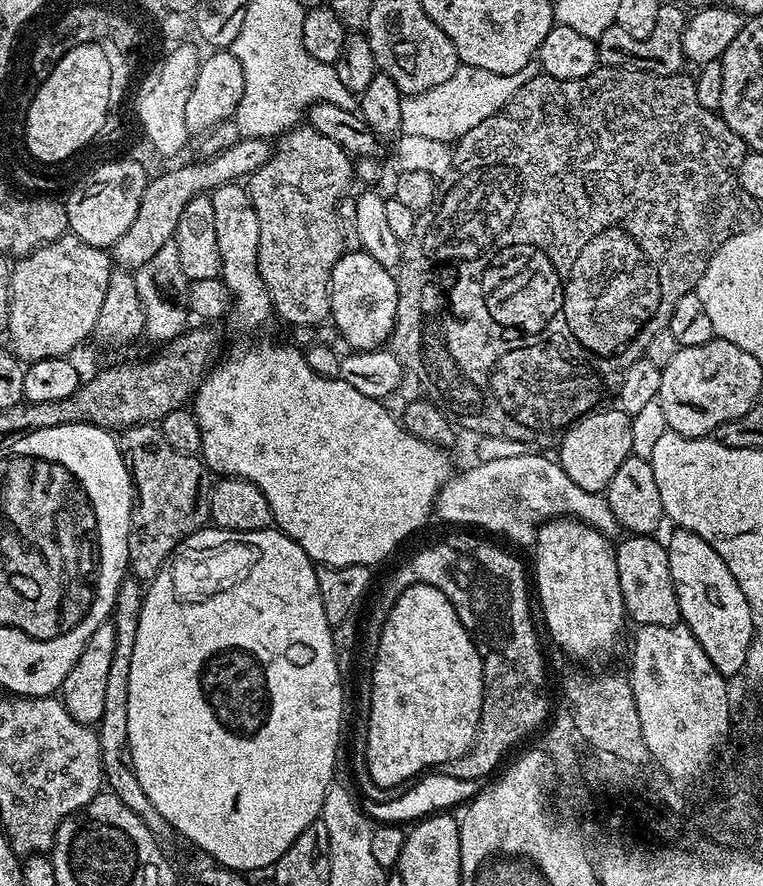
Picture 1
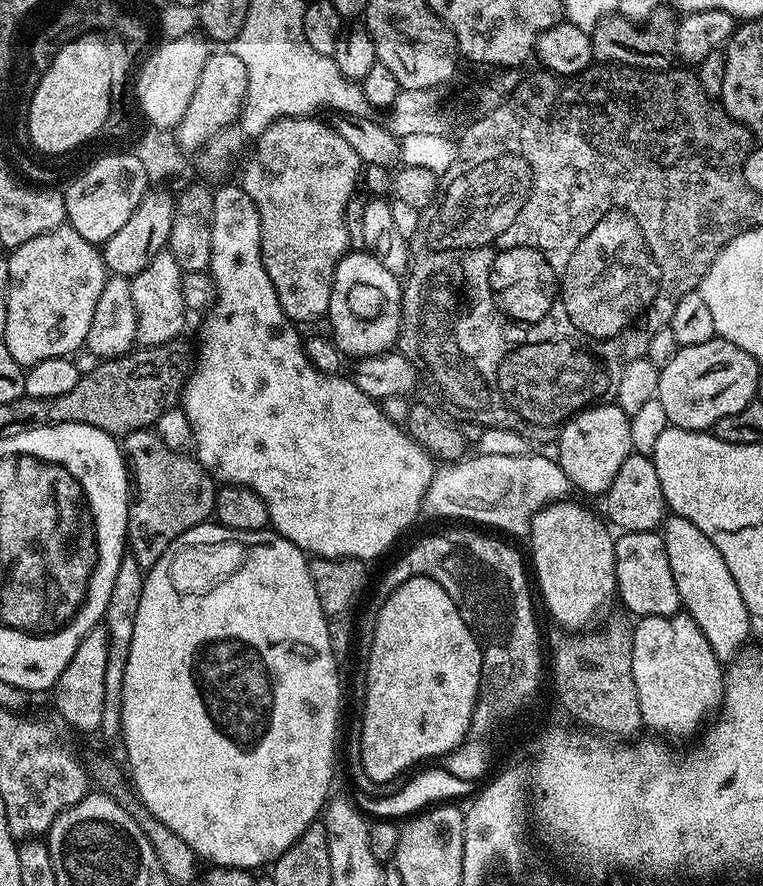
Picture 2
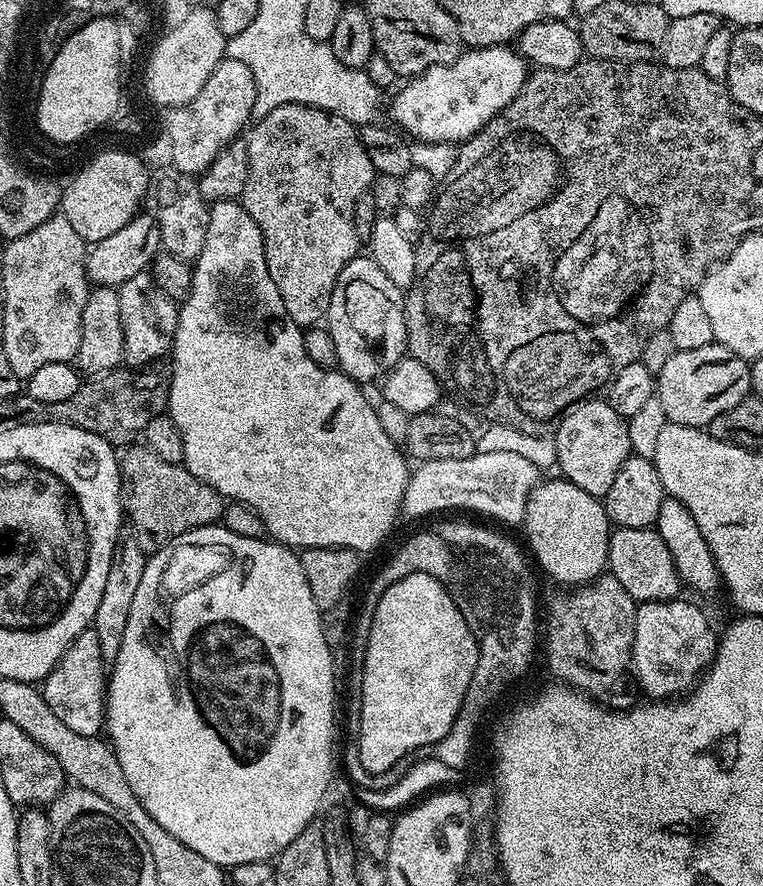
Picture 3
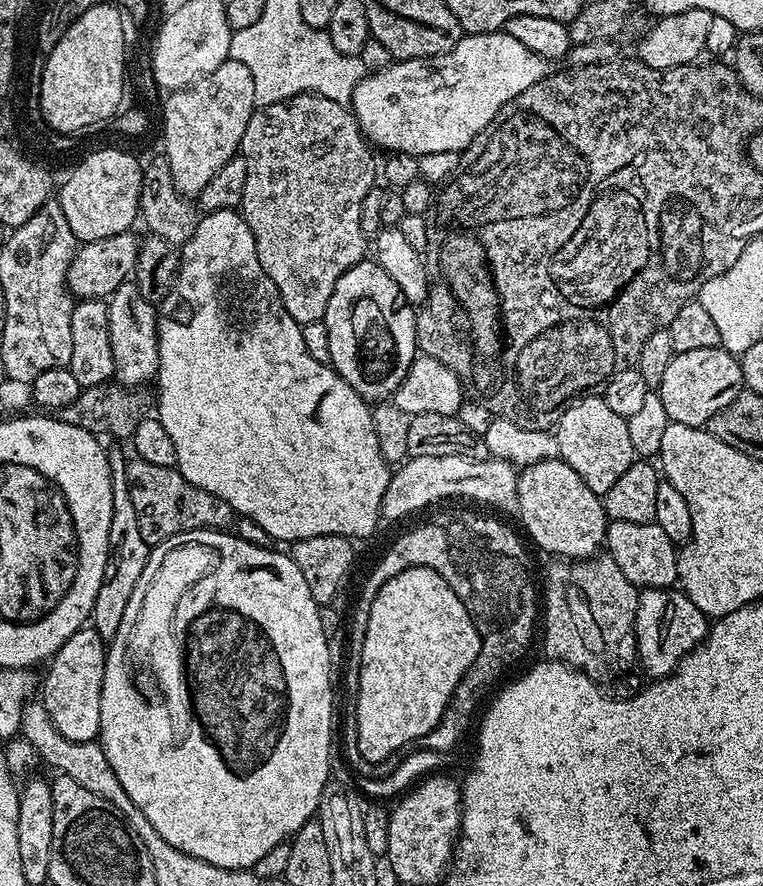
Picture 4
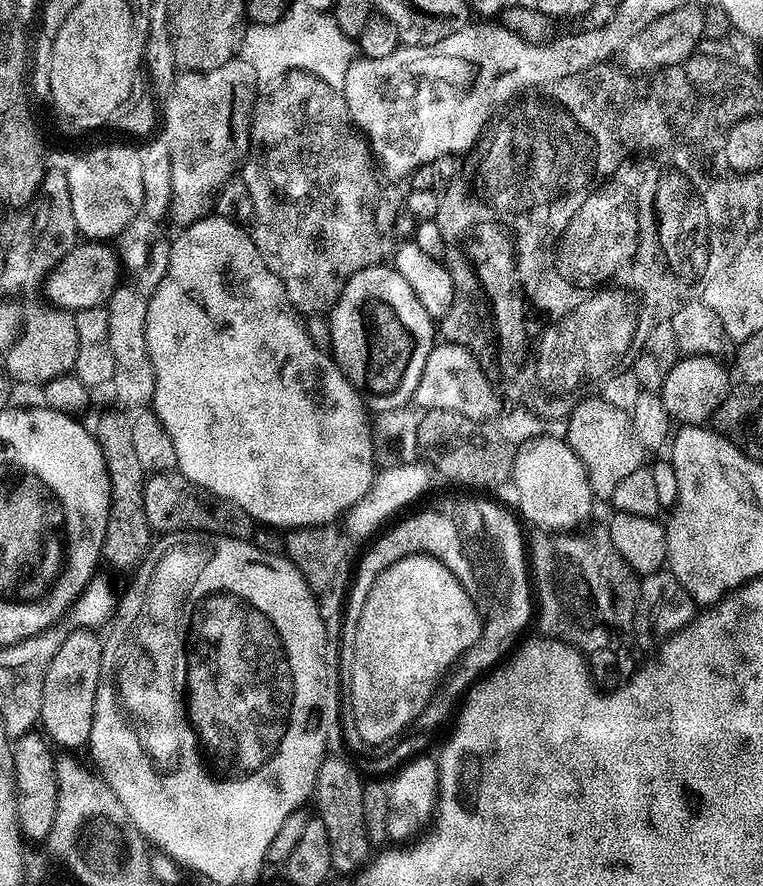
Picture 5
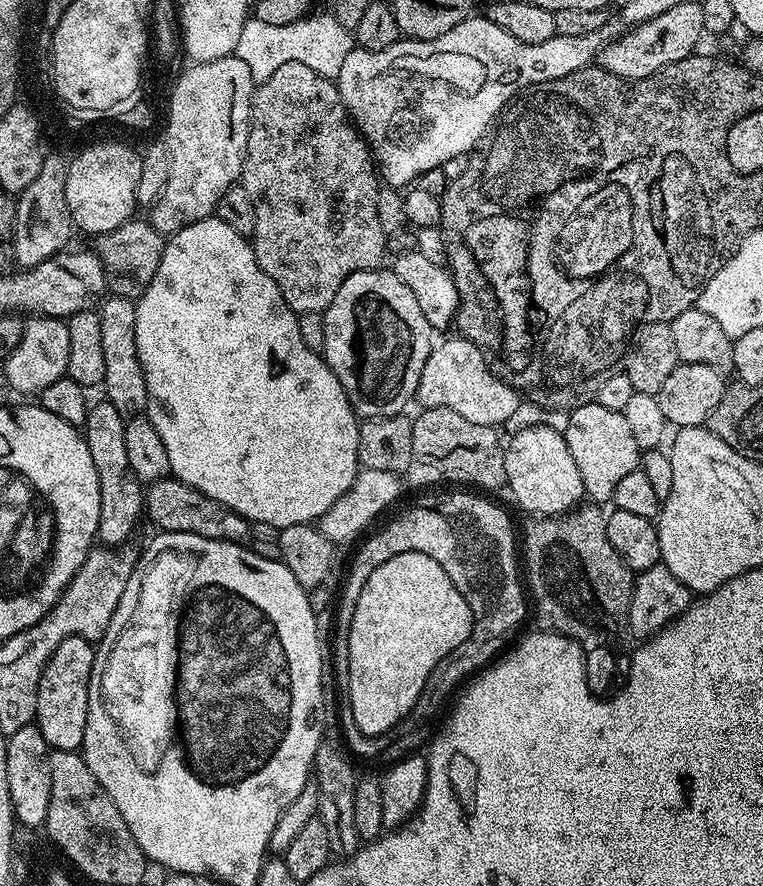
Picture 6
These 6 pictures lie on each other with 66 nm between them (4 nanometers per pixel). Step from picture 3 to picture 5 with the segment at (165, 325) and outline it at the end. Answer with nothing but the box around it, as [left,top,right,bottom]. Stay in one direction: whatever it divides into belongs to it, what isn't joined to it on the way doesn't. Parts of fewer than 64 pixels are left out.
[106,286,154,410]

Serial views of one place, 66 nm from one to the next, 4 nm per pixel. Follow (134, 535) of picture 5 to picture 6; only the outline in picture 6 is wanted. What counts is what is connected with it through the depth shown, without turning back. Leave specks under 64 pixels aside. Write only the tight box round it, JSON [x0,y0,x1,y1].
[82,398,146,549]

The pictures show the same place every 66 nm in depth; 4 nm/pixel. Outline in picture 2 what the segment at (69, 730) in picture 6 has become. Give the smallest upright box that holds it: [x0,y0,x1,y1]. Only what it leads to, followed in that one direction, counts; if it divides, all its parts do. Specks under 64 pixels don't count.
[50,626,108,733]

